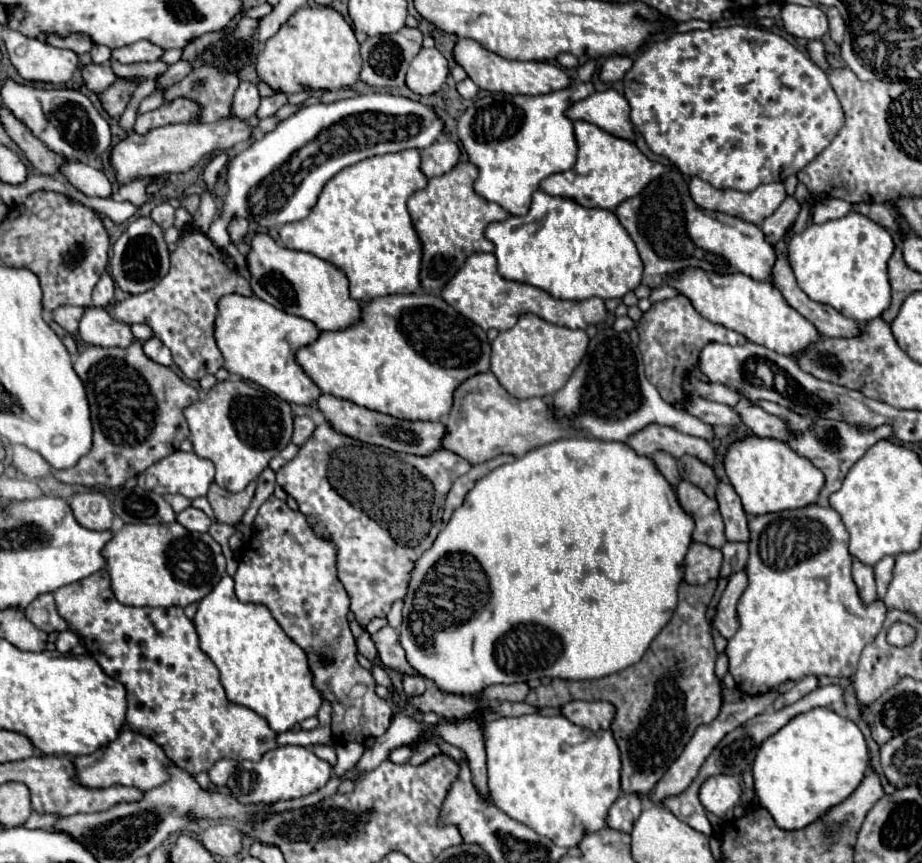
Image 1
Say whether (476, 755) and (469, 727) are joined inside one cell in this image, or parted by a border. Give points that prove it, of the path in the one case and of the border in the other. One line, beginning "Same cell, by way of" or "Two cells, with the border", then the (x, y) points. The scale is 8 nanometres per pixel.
Same cell, by way of (470, 741)

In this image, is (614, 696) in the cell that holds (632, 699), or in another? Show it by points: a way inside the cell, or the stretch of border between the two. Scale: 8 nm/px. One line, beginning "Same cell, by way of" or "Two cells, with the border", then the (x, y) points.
Same cell, by way of (623, 693)

